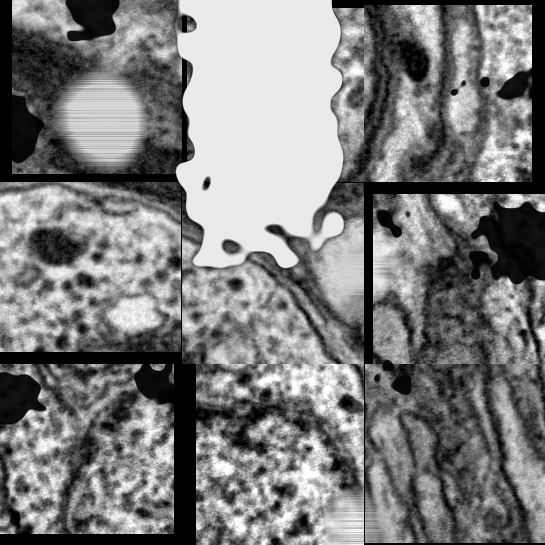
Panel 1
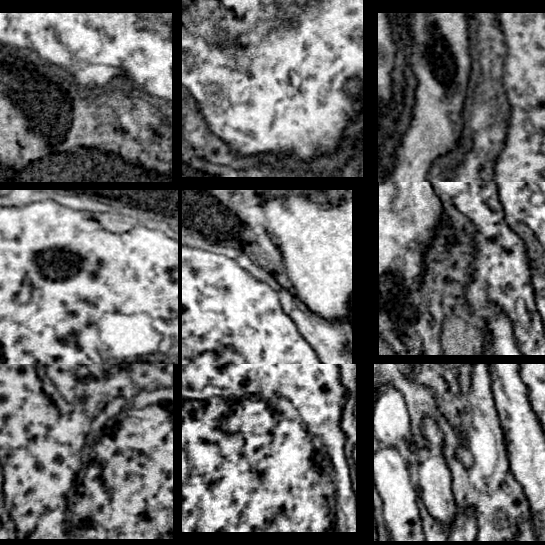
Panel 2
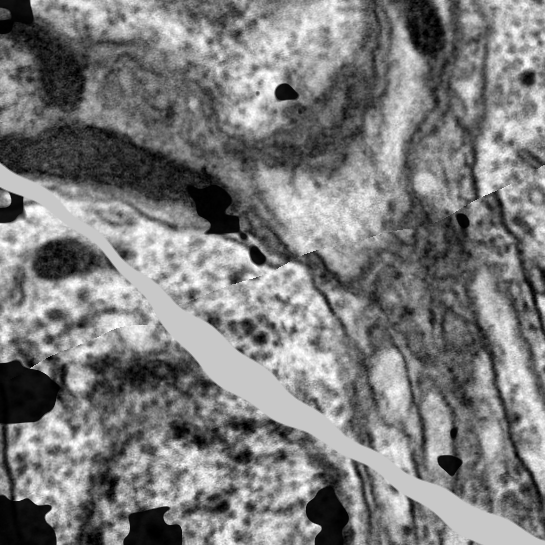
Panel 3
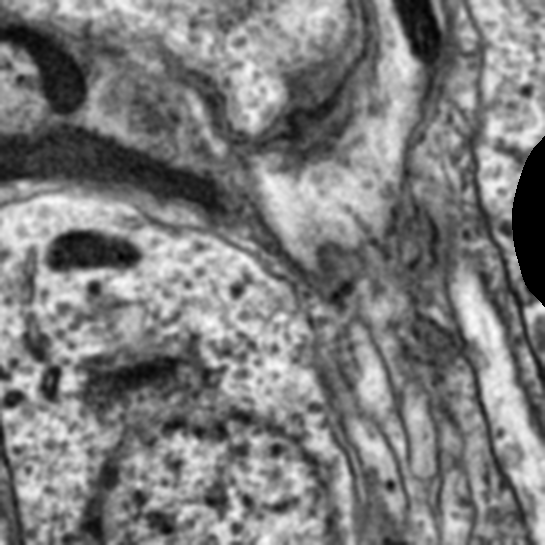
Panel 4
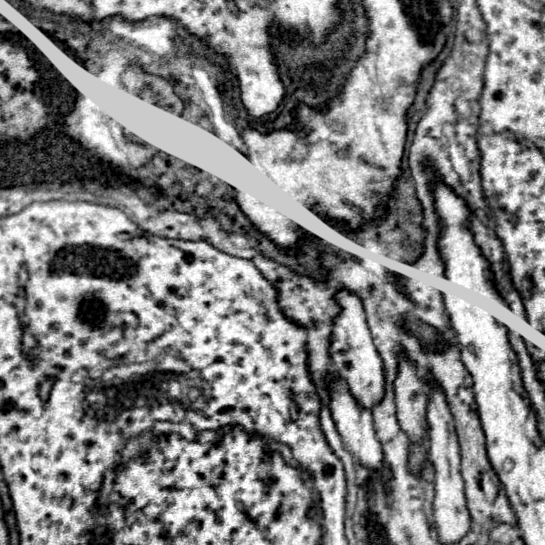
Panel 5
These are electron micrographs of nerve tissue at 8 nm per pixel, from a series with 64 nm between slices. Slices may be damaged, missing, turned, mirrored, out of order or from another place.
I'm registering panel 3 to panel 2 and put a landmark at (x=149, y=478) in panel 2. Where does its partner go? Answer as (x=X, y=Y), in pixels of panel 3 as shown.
(x=158, y=496)

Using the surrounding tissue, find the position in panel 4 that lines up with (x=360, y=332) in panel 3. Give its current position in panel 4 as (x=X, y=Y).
(x=343, y=348)

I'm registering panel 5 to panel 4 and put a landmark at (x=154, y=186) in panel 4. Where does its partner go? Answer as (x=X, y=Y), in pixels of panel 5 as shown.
(x=145, y=200)

